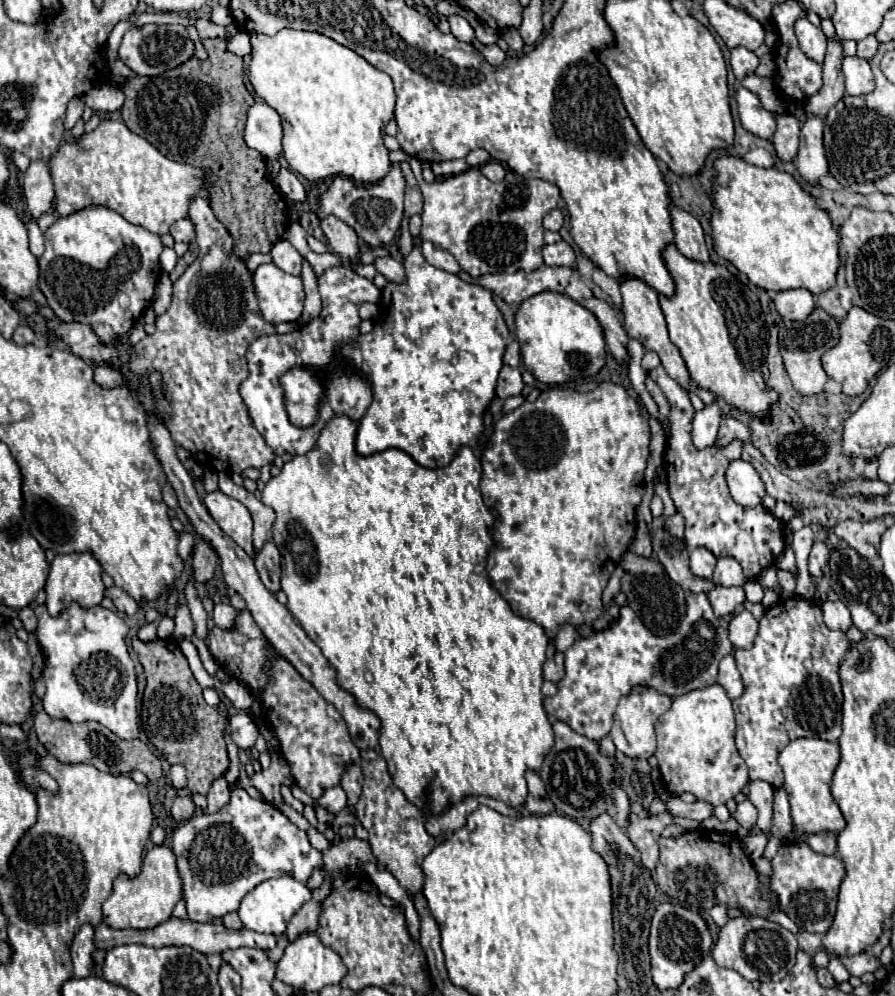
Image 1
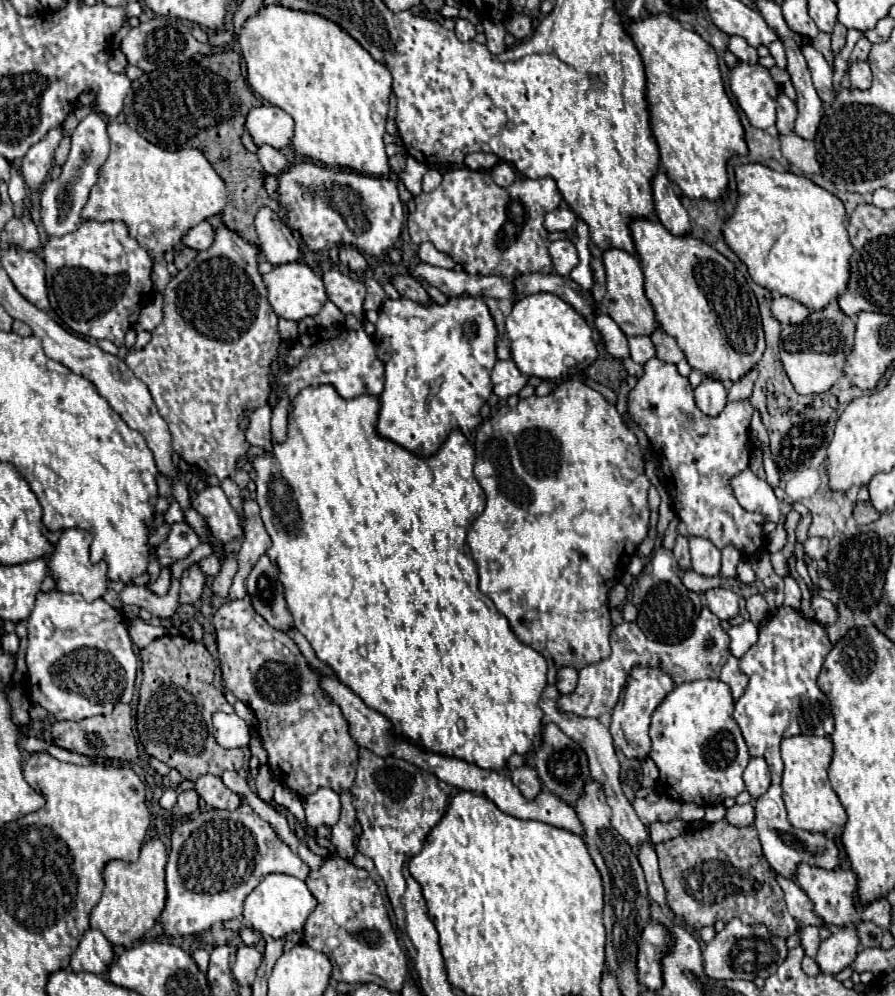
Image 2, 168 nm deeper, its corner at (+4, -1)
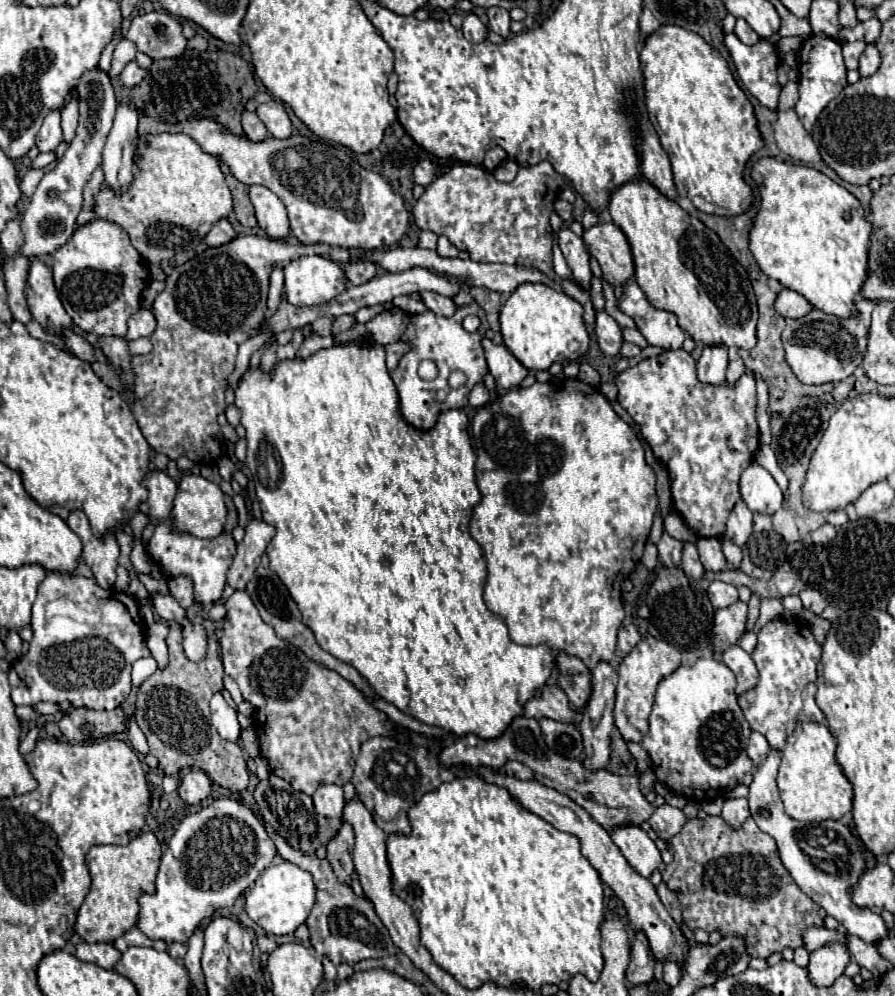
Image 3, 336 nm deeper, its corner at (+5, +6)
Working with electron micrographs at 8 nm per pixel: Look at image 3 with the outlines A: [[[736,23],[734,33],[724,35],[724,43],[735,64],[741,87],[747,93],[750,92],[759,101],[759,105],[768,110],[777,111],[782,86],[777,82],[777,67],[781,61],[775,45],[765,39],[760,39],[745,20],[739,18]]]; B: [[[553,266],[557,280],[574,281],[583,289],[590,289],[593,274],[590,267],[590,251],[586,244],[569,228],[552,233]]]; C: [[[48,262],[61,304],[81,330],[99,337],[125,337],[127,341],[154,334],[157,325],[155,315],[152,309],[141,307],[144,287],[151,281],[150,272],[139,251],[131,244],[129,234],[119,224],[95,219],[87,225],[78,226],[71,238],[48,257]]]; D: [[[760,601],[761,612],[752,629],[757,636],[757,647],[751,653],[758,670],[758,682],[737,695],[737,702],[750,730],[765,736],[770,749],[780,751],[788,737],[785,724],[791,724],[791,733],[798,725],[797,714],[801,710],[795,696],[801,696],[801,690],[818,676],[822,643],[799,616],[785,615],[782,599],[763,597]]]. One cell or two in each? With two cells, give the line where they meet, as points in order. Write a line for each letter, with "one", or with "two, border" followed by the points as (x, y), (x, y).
A: two, border (734, 32), (741, 41), (748, 45), (752, 45), (759, 38)
B: two, border (558, 233), (557, 245), (570, 269), (573, 280)
C: two, border (141, 308), (137, 309), (126, 320), (127, 331), (124, 336)
D: two, border (785, 615), (765, 623), (758, 630), (757, 634)

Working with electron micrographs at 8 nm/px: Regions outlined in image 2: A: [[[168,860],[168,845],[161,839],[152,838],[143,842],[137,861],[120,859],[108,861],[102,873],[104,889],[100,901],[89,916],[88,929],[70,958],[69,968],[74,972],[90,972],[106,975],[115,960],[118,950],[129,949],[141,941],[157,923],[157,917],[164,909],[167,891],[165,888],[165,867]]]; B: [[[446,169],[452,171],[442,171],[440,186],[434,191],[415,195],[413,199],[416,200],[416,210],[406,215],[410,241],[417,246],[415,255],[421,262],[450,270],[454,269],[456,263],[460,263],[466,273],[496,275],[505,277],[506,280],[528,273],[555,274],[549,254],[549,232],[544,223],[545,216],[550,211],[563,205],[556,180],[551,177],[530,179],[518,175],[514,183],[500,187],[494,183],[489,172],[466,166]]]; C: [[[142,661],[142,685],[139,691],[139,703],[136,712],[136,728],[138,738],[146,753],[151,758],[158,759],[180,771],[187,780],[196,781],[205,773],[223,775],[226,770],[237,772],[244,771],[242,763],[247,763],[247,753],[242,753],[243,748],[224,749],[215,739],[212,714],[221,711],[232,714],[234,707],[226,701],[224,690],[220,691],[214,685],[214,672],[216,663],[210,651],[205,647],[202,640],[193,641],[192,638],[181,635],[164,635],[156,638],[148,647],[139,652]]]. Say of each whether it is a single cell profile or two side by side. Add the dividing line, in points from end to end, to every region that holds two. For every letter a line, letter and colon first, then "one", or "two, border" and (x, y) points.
A: two, border (91, 929), (97, 928), (116, 949)
B: two, border (417, 246), (421, 242), (430, 241), (438, 249), (445, 252), (455, 263)
C: one

